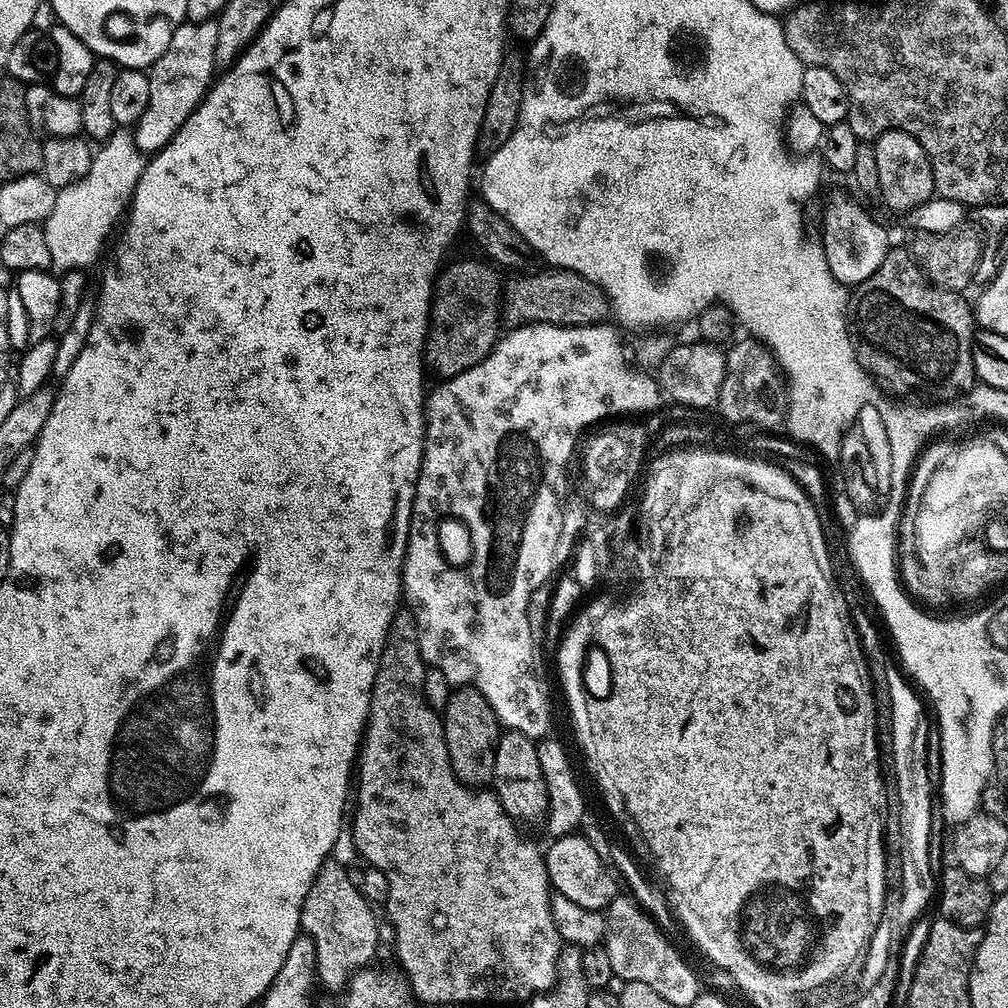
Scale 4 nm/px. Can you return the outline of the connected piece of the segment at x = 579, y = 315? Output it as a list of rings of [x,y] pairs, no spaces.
[[[551,266],[545,272],[532,270],[516,274],[502,288],[502,320],[509,329],[521,324],[557,324],[563,328],[586,326],[607,321],[610,316],[608,296],[594,282],[582,278],[577,272],[565,272]]]

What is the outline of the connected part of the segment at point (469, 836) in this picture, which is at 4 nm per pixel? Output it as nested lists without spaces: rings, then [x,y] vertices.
[[[401,606],[397,608],[388,627],[388,637],[380,655],[380,665],[370,694],[368,726],[364,729],[364,739],[358,753],[360,790],[354,794],[357,808],[356,818],[350,822],[352,840],[356,843],[357,853],[363,859],[365,856],[371,867],[382,870],[382,874],[386,874],[390,882],[386,911],[388,920],[392,923],[392,932],[396,935],[396,956],[400,959],[399,967],[408,978],[412,995],[419,1003],[420,1000],[424,1004],[484,1004],[487,1000],[493,1000],[496,1004],[516,1004],[519,1000],[528,1002],[536,993],[552,988],[556,981],[556,963],[562,947],[554,918],[550,914],[550,885],[544,865],[544,852],[536,849],[530,841],[524,840],[523,834],[516,829],[519,828],[517,821],[504,812],[494,791],[473,790],[456,777],[446,746],[441,713],[429,706],[424,695],[425,675],[426,665],[418,642],[418,626],[414,622],[414,614],[408,607]]]

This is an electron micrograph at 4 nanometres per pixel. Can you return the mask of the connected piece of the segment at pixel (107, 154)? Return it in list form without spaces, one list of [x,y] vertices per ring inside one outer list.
[[[117,130],[112,133],[109,140],[103,141],[92,152],[92,161],[85,176],[57,191],[54,210],[50,210],[47,220],[42,224],[46,234],[46,246],[50,249],[52,268],[57,273],[61,274],[75,268],[88,270],[91,264],[99,258],[100,251],[103,250],[112,227],[119,222],[120,215],[122,217],[125,215],[126,209],[129,207],[145,163],[145,153],[141,152],[140,147],[136,145],[135,135],[128,130]]]

